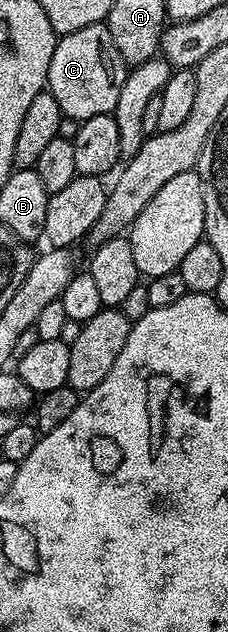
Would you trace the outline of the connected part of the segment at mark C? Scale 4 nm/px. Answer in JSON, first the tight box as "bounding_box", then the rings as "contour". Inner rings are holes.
{"bounding_box":[47,22,127,121],"contour":[[[102,22],[83,26],[83,30],[75,30],[58,39],[55,54],[51,54],[47,90],[55,102],[59,102],[62,116],[82,121],[99,114],[111,114],[115,110],[126,75],[127,66],[111,39],[109,25]]]}

